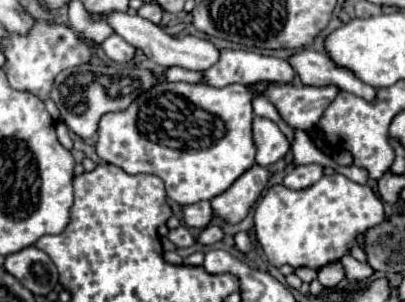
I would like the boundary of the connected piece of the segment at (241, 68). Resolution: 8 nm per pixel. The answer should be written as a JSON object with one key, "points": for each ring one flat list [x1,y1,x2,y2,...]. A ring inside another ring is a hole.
{"points":[[220,49,218,61,210,67,200,71,202,73,202,83,210,87,226,87,230,83,258,83,258,81,272,81,272,83,290,83,294,79,294,69,286,59,278,59,272,55,260,55,252,51,242,51,242,49]]}

